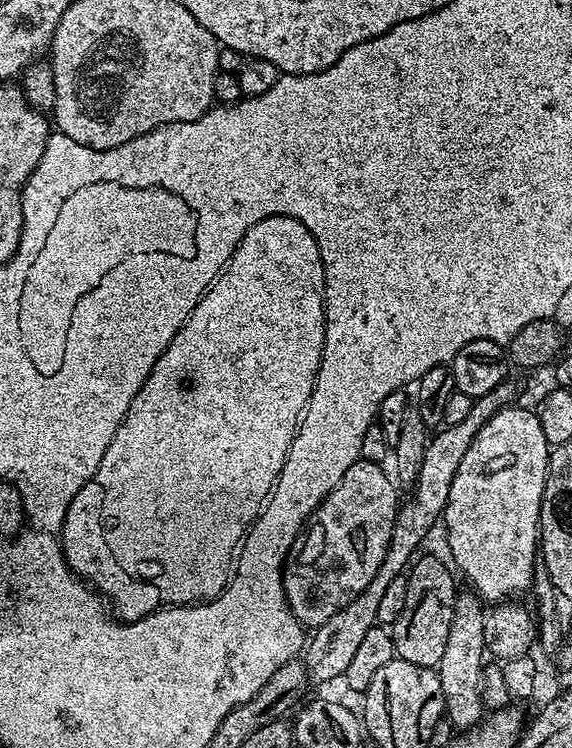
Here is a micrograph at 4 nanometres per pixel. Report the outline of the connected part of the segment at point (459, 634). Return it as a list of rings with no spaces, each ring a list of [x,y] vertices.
[[[464,590],[457,595],[454,602],[454,622],[450,626],[450,635],[446,637],[446,654],[442,654],[442,662],[438,666],[444,695],[444,710],[456,730],[475,728],[486,712],[480,693],[486,663],[485,615],[485,605],[475,592]]]

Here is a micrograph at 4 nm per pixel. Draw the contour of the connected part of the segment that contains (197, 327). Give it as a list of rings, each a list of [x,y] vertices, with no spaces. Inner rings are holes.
[[[262,218],[262,222],[246,230],[242,242],[229,258],[224,271],[201,296],[198,306],[194,306],[194,310],[186,318],[178,334],[174,334],[170,346],[166,346],[158,362],[154,362],[154,370],[150,370],[144,389],[134,394],[134,402],[130,402],[126,418],[122,418],[114,438],[110,438],[110,446],[106,446],[106,454],[102,454],[102,462],[98,462],[94,478],[86,482],[86,486],[82,486],[78,494],[74,494],[74,502],[70,502],[70,510],[66,510],[66,518],[60,531],[64,561],[76,575],[88,579],[101,593],[108,594],[106,598],[111,611],[121,623],[140,621],[161,607],[163,601],[172,606],[199,604],[213,600],[227,588],[234,571],[234,557],[252,521],[260,515],[260,509],[276,485],[278,474],[286,462],[286,454],[296,436],[296,429],[300,426],[300,417],[304,415],[304,408],[314,390],[323,353],[324,263],[320,257],[318,242],[312,237],[310,230],[306,230],[306,226],[298,222],[298,218]],[[227,328],[249,328],[252,333],[244,340],[240,332],[228,336]]]

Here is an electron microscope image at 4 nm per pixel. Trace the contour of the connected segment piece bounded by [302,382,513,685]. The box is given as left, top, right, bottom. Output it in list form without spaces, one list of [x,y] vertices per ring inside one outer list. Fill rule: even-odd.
[[[508,382],[499,384],[494,390],[490,390],[490,394],[475,397],[470,406],[470,414],[466,414],[462,422],[441,427],[429,439],[426,454],[422,458],[422,470],[418,470],[418,478],[411,489],[412,497],[405,504],[403,501],[402,507],[396,513],[390,546],[386,550],[386,558],[382,558],[382,566],[378,566],[378,574],[374,574],[366,590],[355,593],[352,601],[342,606],[342,610],[338,610],[334,618],[326,618],[326,622],[319,624],[307,637],[306,647],[302,652],[302,663],[313,685],[328,684],[331,680],[339,681],[343,677],[346,666],[350,666],[351,660],[354,659],[354,654],[358,650],[358,645],[362,643],[366,630],[377,627],[378,605],[383,592],[386,591],[386,586],[390,586],[390,582],[394,582],[394,578],[402,575],[411,565],[414,557],[421,551],[420,543],[427,538],[428,531],[435,524],[437,527],[441,523],[452,479],[466,450],[470,450],[470,442],[476,437],[478,430],[482,430],[482,426],[486,426],[486,422],[494,418],[496,412],[513,403],[510,385],[511,383]]]

